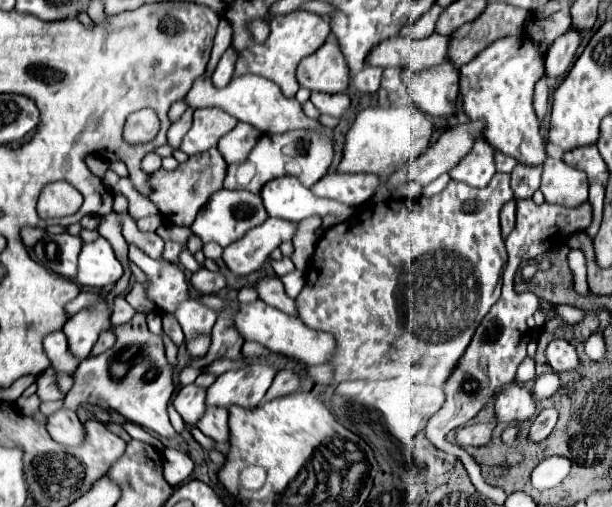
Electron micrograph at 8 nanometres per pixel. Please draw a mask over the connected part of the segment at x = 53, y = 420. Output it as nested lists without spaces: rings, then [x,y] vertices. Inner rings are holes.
[[[60,407],[56,413],[48,415],[48,433],[52,439],[64,445],[80,445],[82,443],[82,423],[76,411]]]

